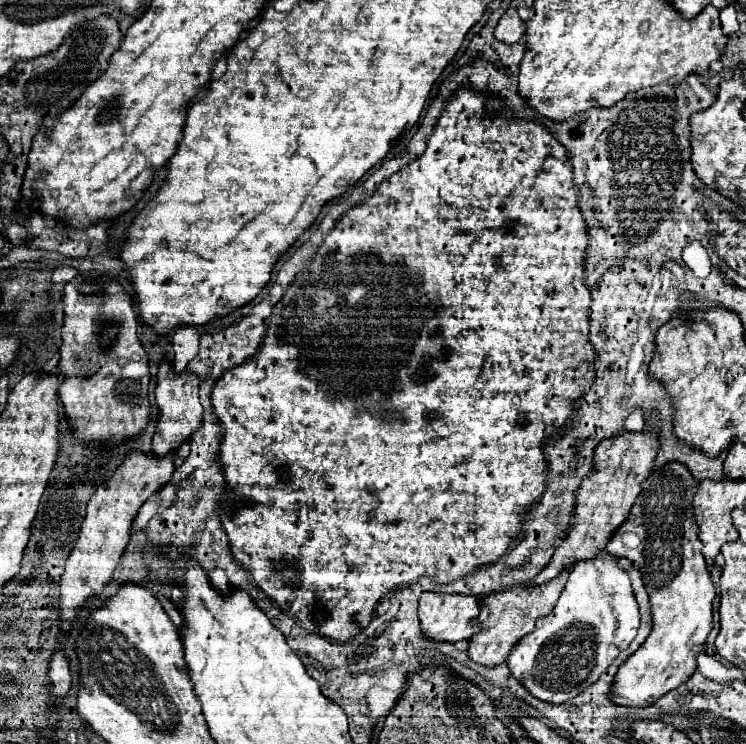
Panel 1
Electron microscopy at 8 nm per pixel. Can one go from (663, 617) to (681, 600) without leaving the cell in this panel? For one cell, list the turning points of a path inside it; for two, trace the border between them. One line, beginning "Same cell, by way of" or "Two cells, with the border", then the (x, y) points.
Same cell, by way of (674, 612)

